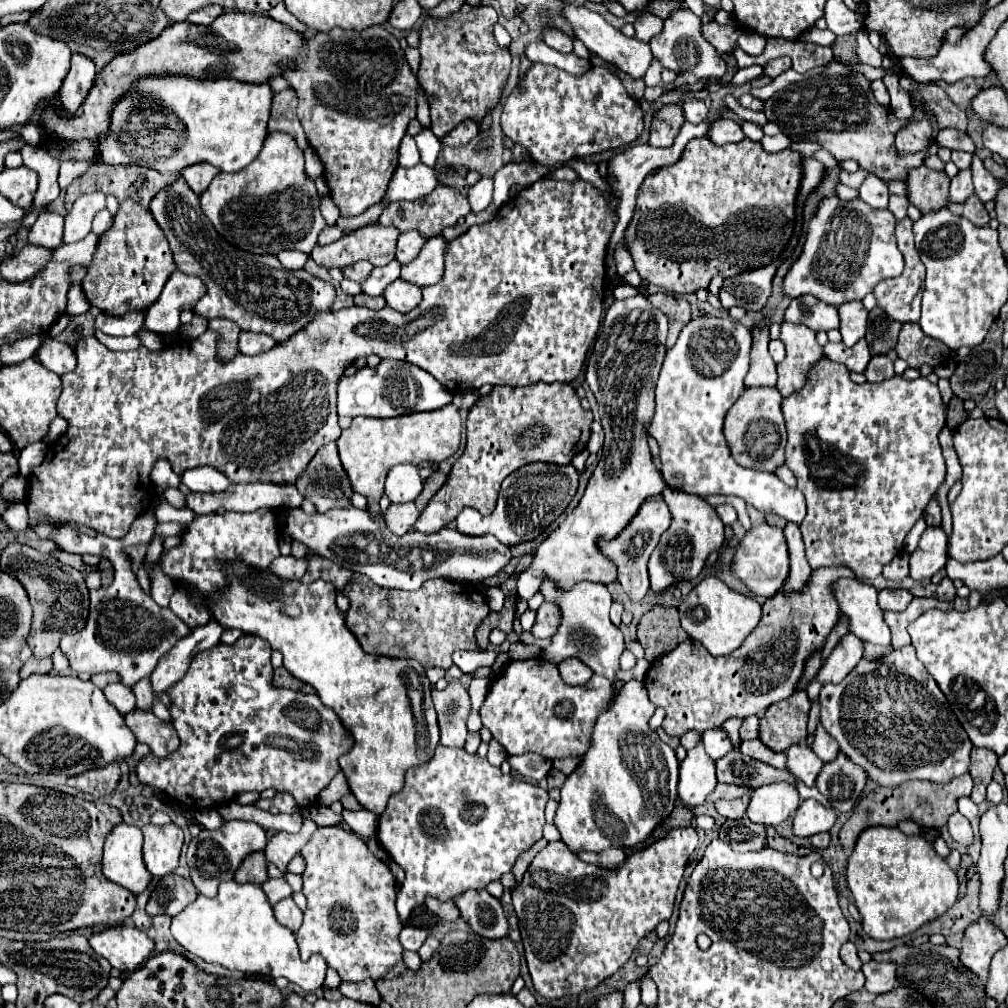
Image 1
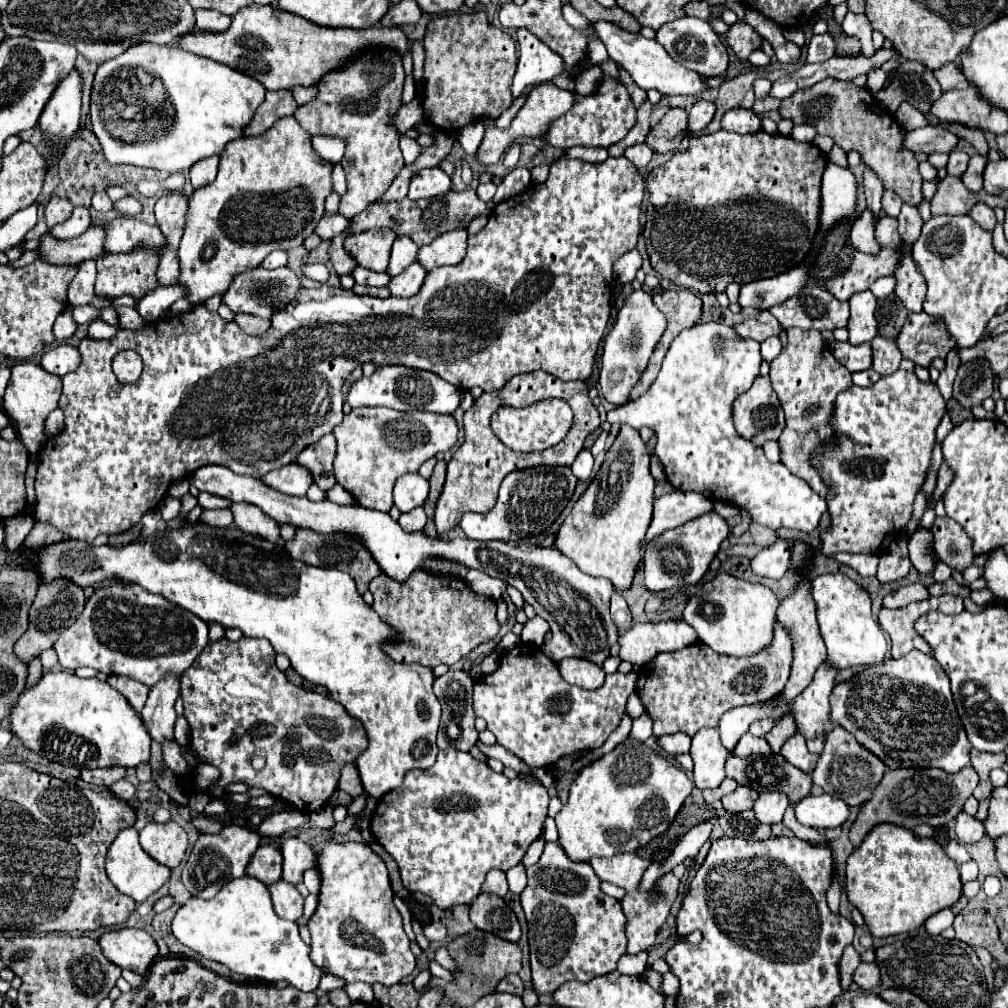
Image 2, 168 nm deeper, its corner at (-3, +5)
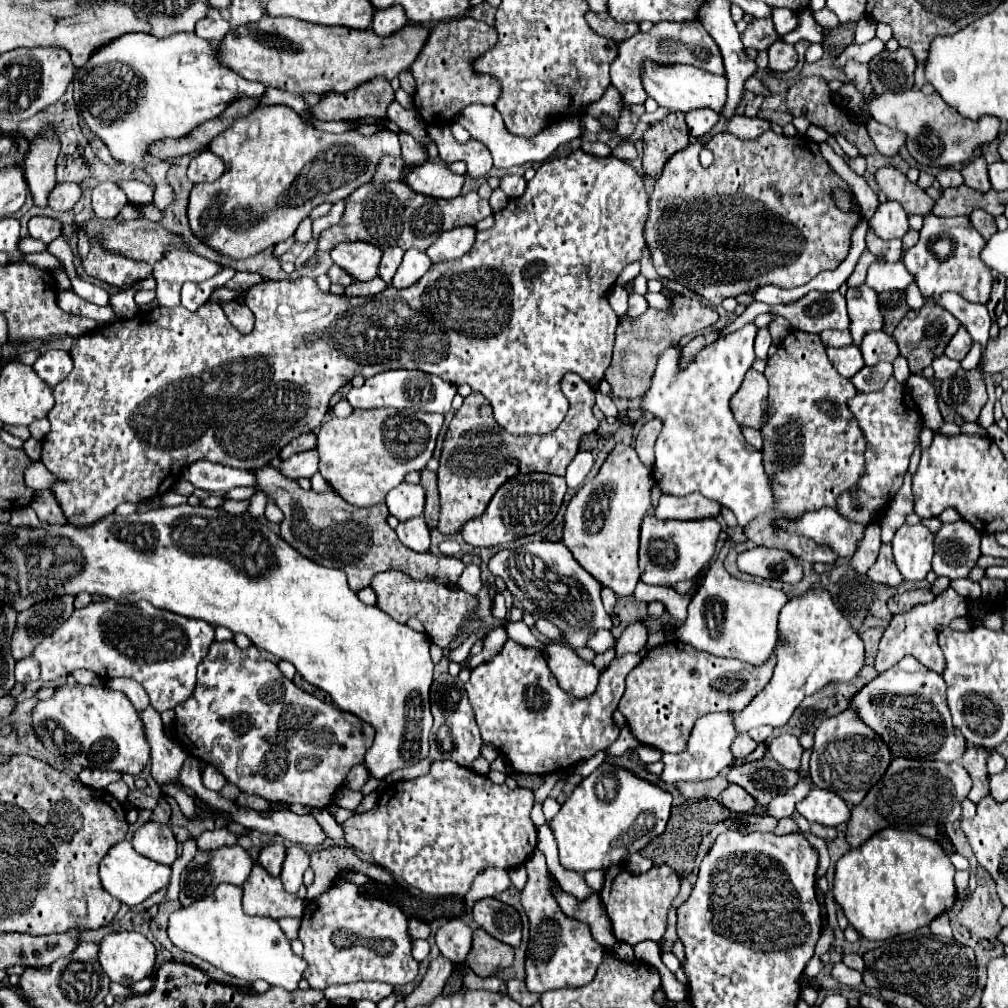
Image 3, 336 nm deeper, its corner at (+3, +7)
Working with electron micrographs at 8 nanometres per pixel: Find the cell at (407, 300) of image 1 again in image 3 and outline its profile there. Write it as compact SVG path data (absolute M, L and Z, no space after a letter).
M407 250L403 256L403 262L393 278L395 288L407 288L411 284L415 284L421 276L427 274L427 270L431 268L431 260L425 252L417 252L417 250Z

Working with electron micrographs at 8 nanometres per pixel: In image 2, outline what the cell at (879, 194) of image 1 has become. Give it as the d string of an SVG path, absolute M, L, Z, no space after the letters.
M883 190L881 204L883 204L883 210L885 210L885 214L887 214L887 216L897 218L897 216L899 216L899 210L901 210L903 200L901 200L895 192L891 192L891 190Z

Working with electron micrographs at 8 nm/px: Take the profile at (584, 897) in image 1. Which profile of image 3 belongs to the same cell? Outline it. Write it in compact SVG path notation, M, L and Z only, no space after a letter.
M535 850L533 856L525 862L529 880L521 892L521 904L529 916L531 922L531 940L529 940L529 950L527 950L527 988L531 992L543 994L547 990L557 990L557 988L575 988L589 984L603 960L603 946L599 946L591 932L589 926L565 916L555 902L555 898L549 892L549 882L547 882L547 864L545 856Z

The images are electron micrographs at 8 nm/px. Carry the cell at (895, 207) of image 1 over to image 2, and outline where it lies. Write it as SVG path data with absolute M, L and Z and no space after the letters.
M903 204L901 214L899 214L897 220L899 220L899 234L901 234L903 242L905 242L907 246L915 244L915 240L919 238L921 226L923 226L923 220L921 220L917 208L915 208L915 206L907 206L907 204Z

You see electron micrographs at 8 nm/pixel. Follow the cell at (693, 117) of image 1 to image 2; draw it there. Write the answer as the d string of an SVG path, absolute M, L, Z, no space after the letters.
M697 100L689 108L689 130L691 132L701 132L713 118L715 114L715 104L709 100Z

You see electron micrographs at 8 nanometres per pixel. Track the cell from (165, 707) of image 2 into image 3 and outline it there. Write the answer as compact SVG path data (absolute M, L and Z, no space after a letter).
M149 706L139 716L145 722L147 740L151 744L151 776L155 778L155 782L159 786L165 786L165 784L179 784L181 786L179 772L181 772L181 766L183 766L187 754L183 752L183 748L179 744L171 742L165 736L161 716L157 710L153 710Z

